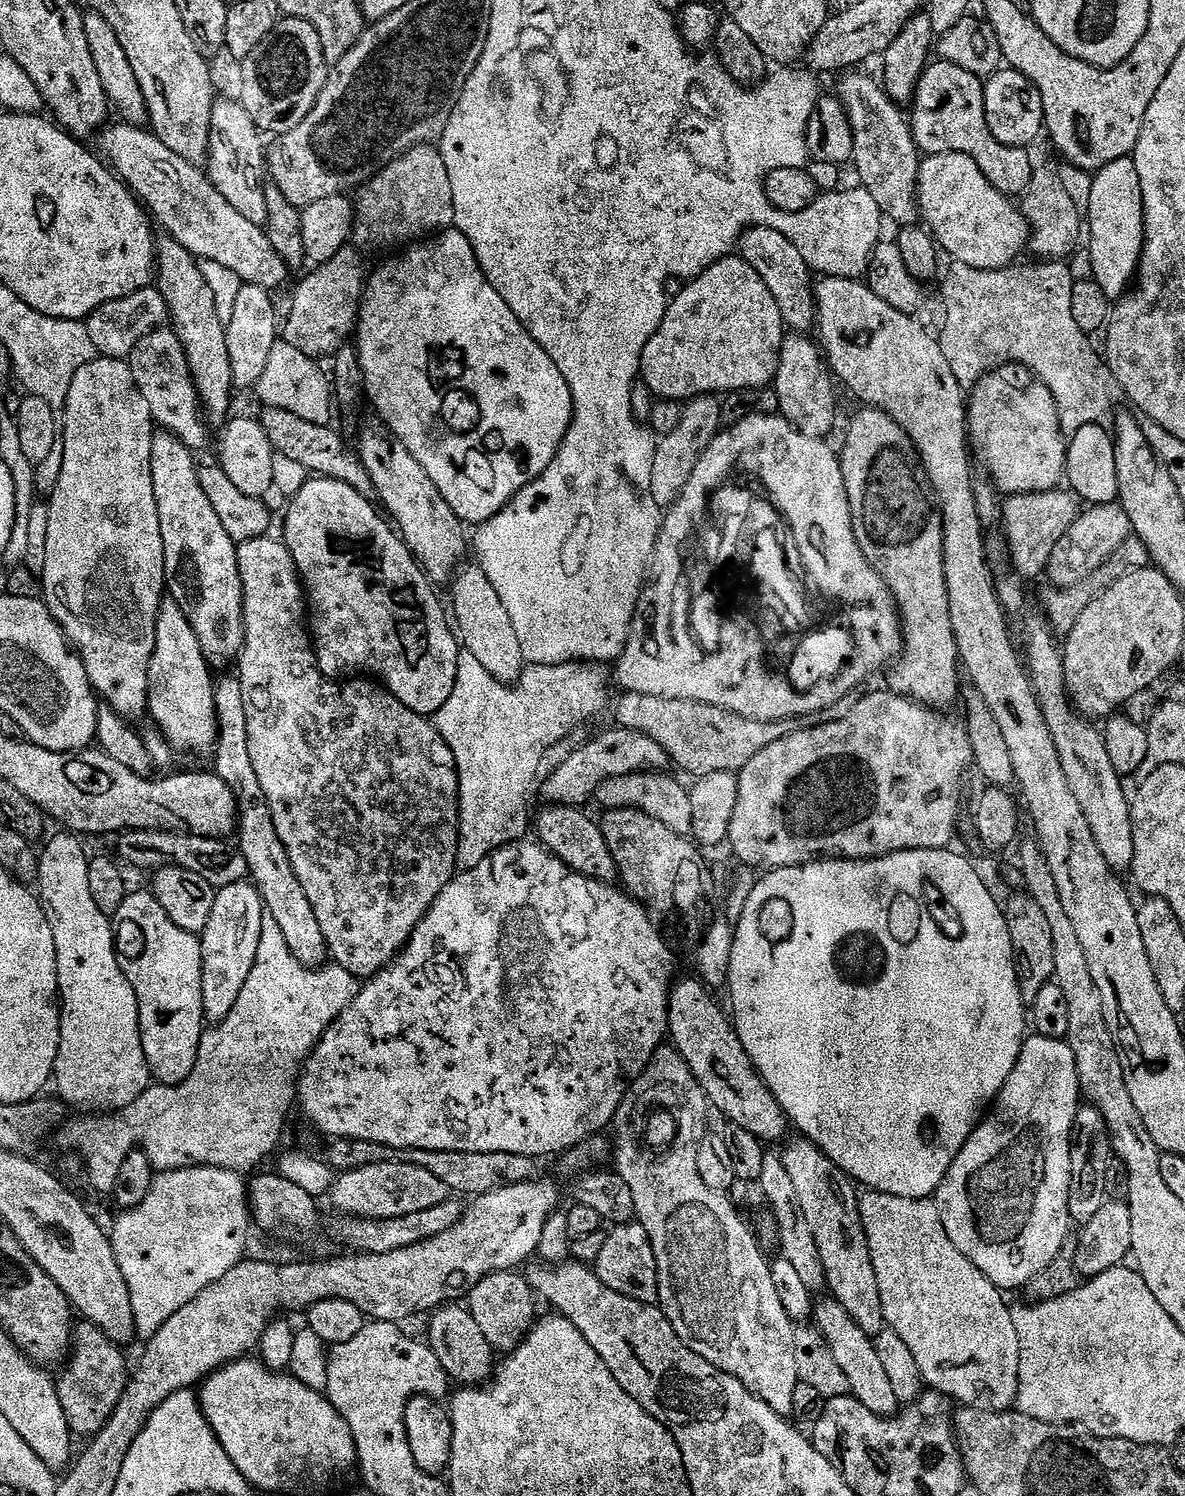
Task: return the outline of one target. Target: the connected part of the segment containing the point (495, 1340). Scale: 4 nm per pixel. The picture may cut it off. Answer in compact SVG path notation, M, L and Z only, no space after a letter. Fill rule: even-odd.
M515 1271L496 1272L485 1280L480 1280L470 1292L466 1307L472 1313L474 1322L478 1322L482 1334L486 1334L486 1342L497 1353L512 1354L524 1343L534 1327L537 1297L527 1279ZM472 1296L472 1297L471 1297ZM536 1316L536 1317L535 1317ZM533 1319L533 1320L532 1320Z

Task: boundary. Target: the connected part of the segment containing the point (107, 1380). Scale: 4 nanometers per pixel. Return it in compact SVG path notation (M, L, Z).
M80 1322L75 1325L70 1345L70 1355L66 1360L68 1369L56 1380L56 1393L62 1402L62 1410L64 1416L68 1419L68 1427L72 1429L73 1433L99 1433L112 1419L112 1411L119 1406L120 1399L124 1397L124 1389L128 1387L130 1379L130 1368L124 1365L124 1356L120 1352L123 1352L121 1347L116 1345L100 1328L96 1328L87 1322Z

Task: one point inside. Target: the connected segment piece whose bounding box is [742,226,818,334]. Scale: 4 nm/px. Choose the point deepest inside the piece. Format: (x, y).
(773, 257)

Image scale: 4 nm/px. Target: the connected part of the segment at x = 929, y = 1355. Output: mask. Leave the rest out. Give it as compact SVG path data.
M869 1191L868 1197L863 1197L860 1200L860 1217L862 1218L862 1226L864 1233L868 1236L868 1245L870 1246L870 1258L874 1262L874 1274L878 1278L878 1294L882 1298L882 1314L884 1315L884 1323L891 1331L898 1334L898 1338L902 1338L902 1342L906 1342L906 1346L910 1346L910 1354L914 1354L914 1362L918 1362L918 1370L924 1376L925 1385L929 1389L935 1390L941 1396L947 1396L949 1400L955 1402L957 1405L965 1404L968 1408L977 1408L975 1411L980 1414L1004 1414L1009 1411L1008 1408L1017 1403L1020 1394L1020 1339L1018 1338L1018 1330L1016 1329L1016 1318L1013 1309L1008 1309L1008 1304L1004 1301L1005 1293L1001 1289L996 1288L991 1282L990 1278L986 1278L986 1274L982 1274L982 1270L978 1270L978 1266L974 1266L974 1262L970 1262L970 1258L966 1258L962 1254L962 1250L958 1250L958 1246L954 1246L954 1242L950 1242L950 1234L946 1234L946 1226L940 1217L939 1207L931 1199L927 1200L903 1200L897 1196L886 1196L883 1192Z

